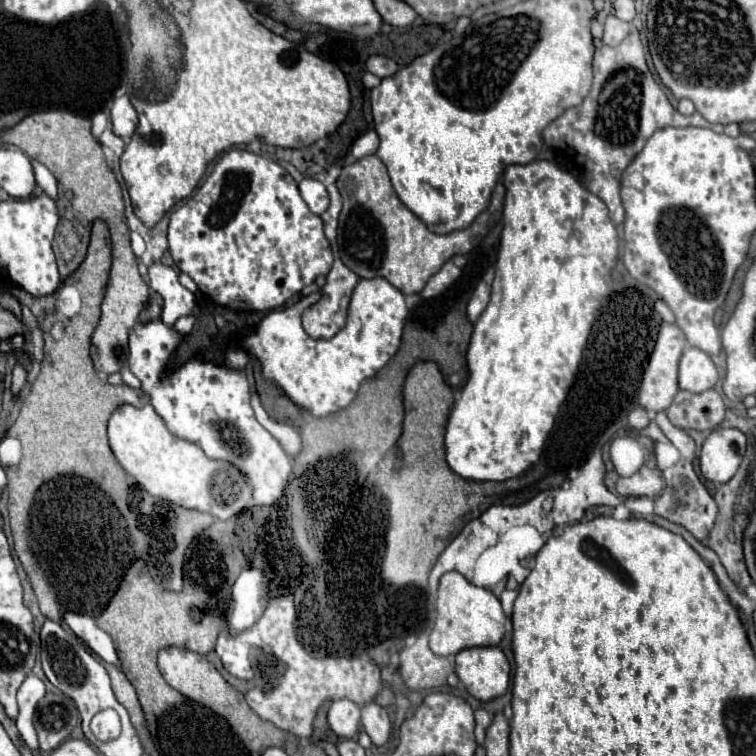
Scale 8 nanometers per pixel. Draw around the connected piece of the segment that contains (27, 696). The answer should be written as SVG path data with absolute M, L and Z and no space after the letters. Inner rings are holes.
M30 674L18 690L20 714L16 718L16 726L20 730L22 740L30 746L30 750L38 750L38 736L36 736L34 726L32 726L32 718L34 718L38 702L44 698L44 692L46 692L44 682L40 678L36 678L34 674Z

